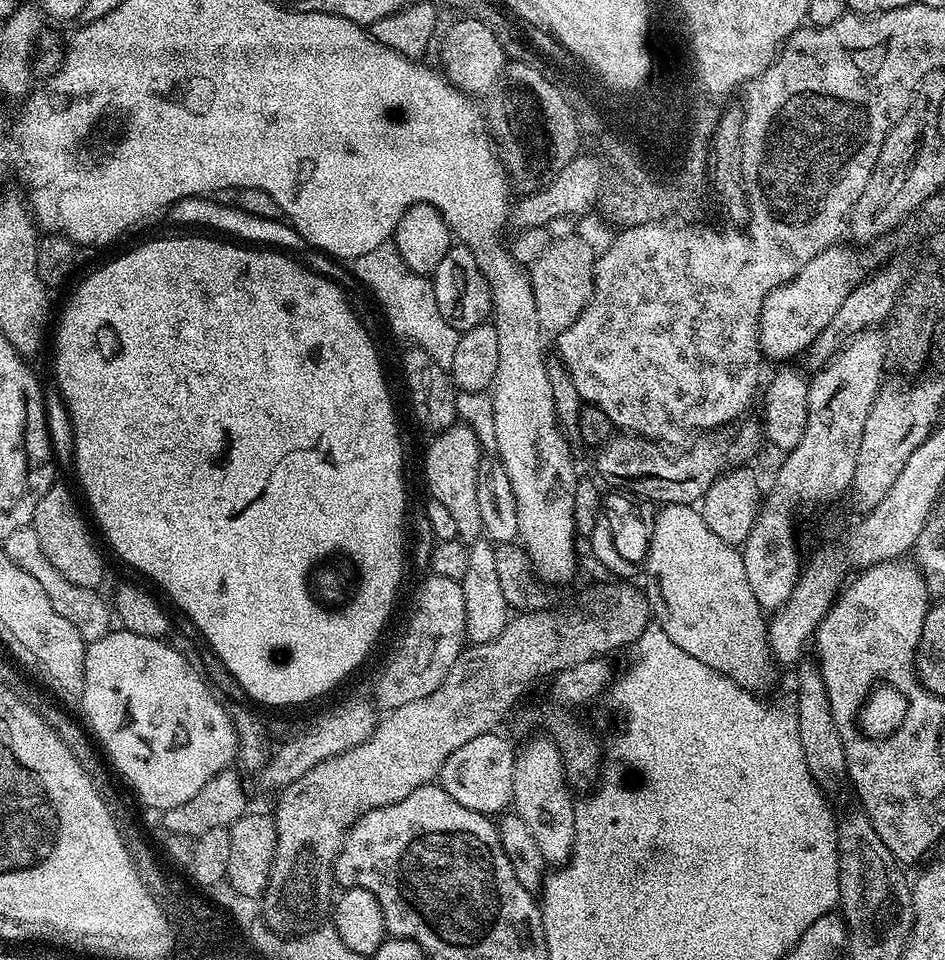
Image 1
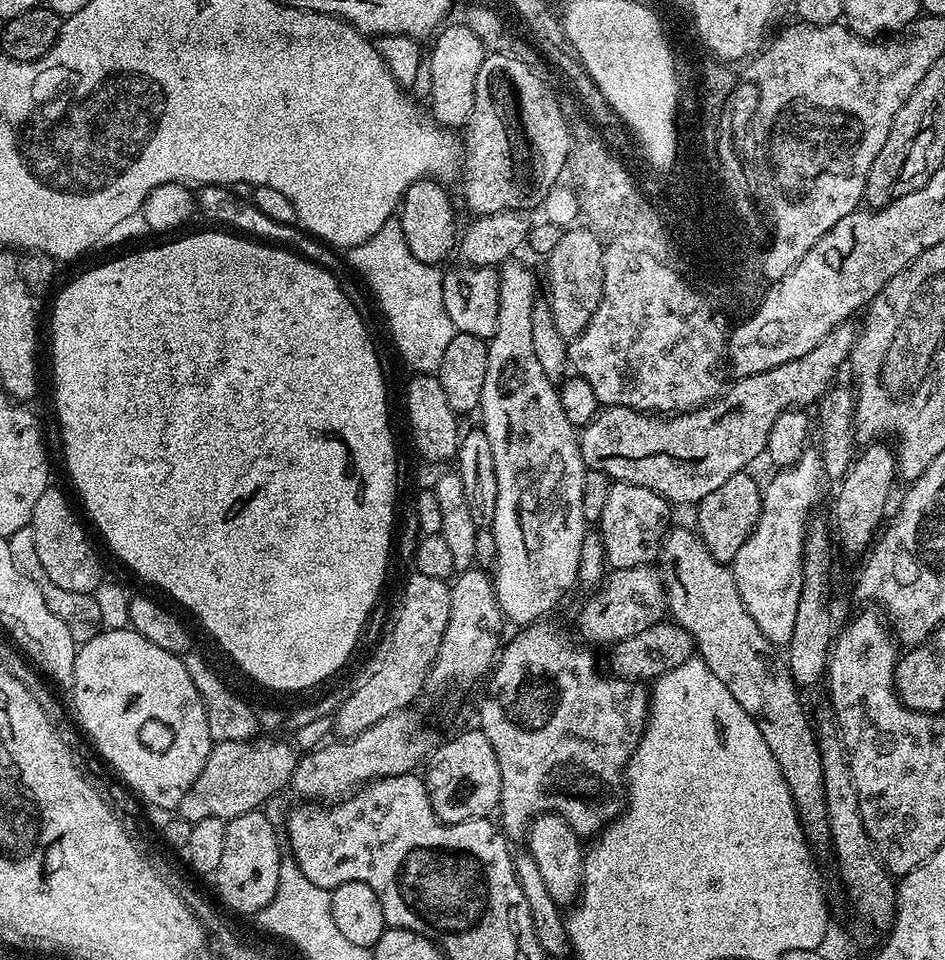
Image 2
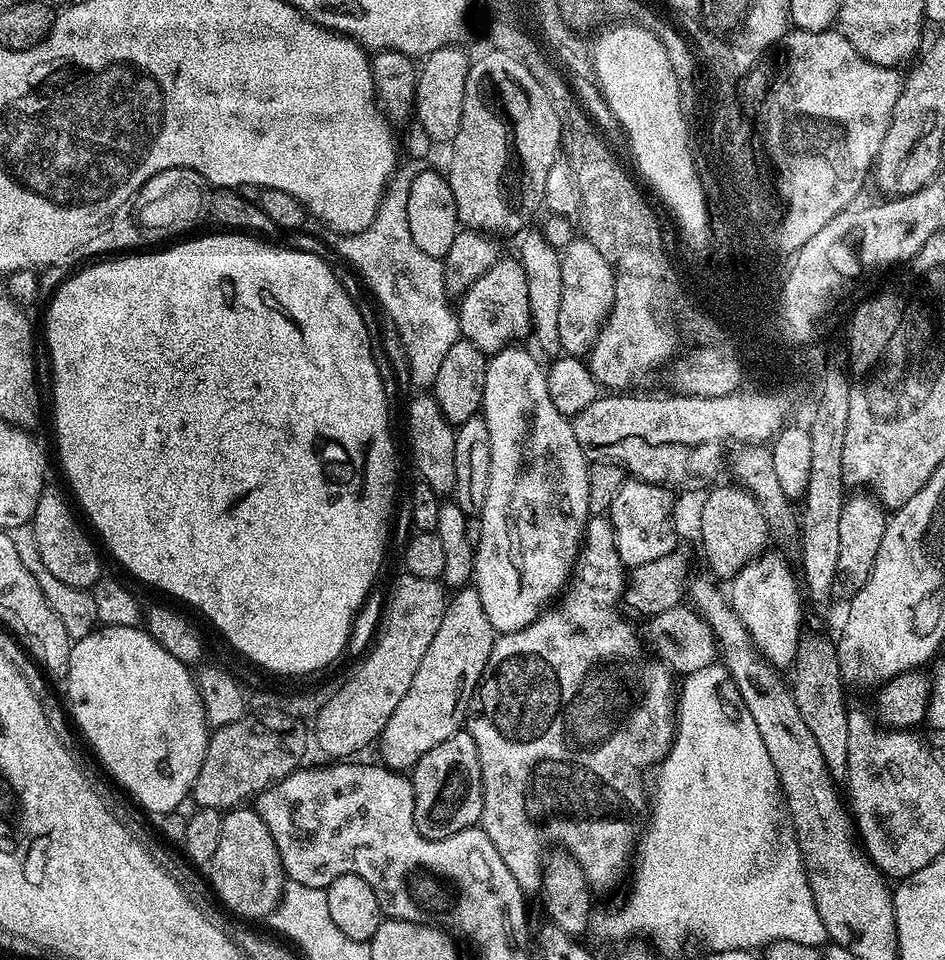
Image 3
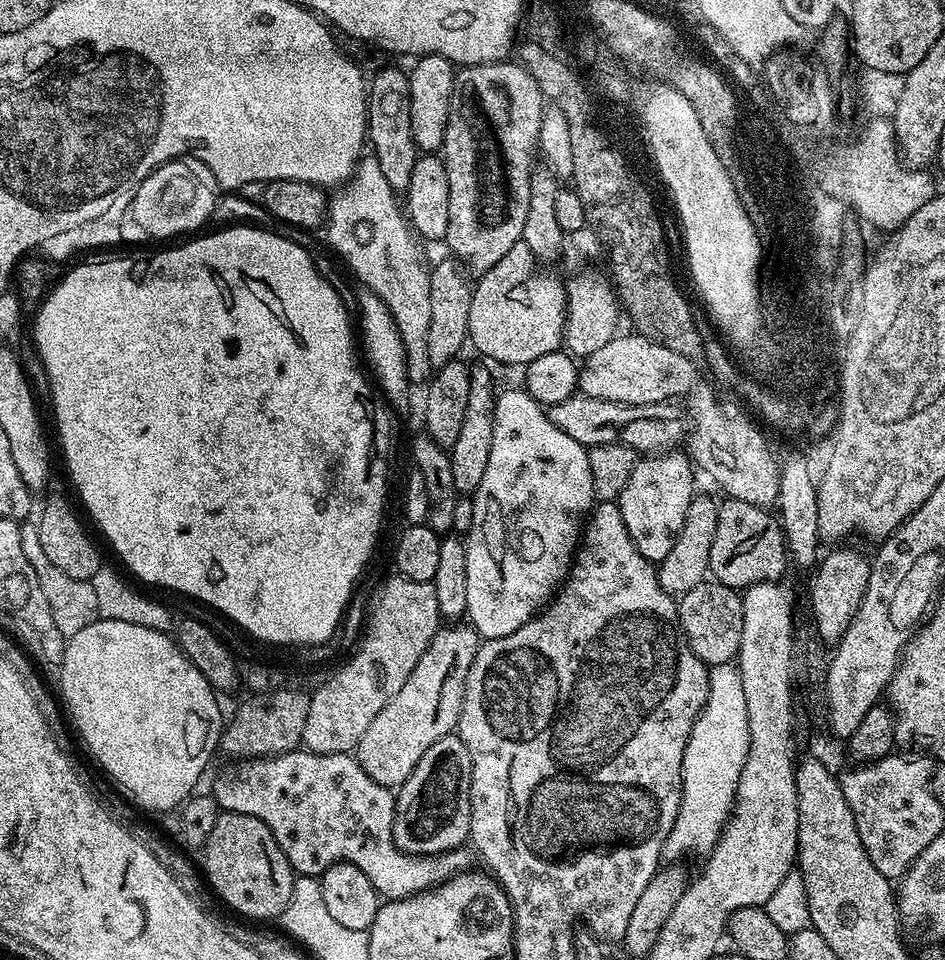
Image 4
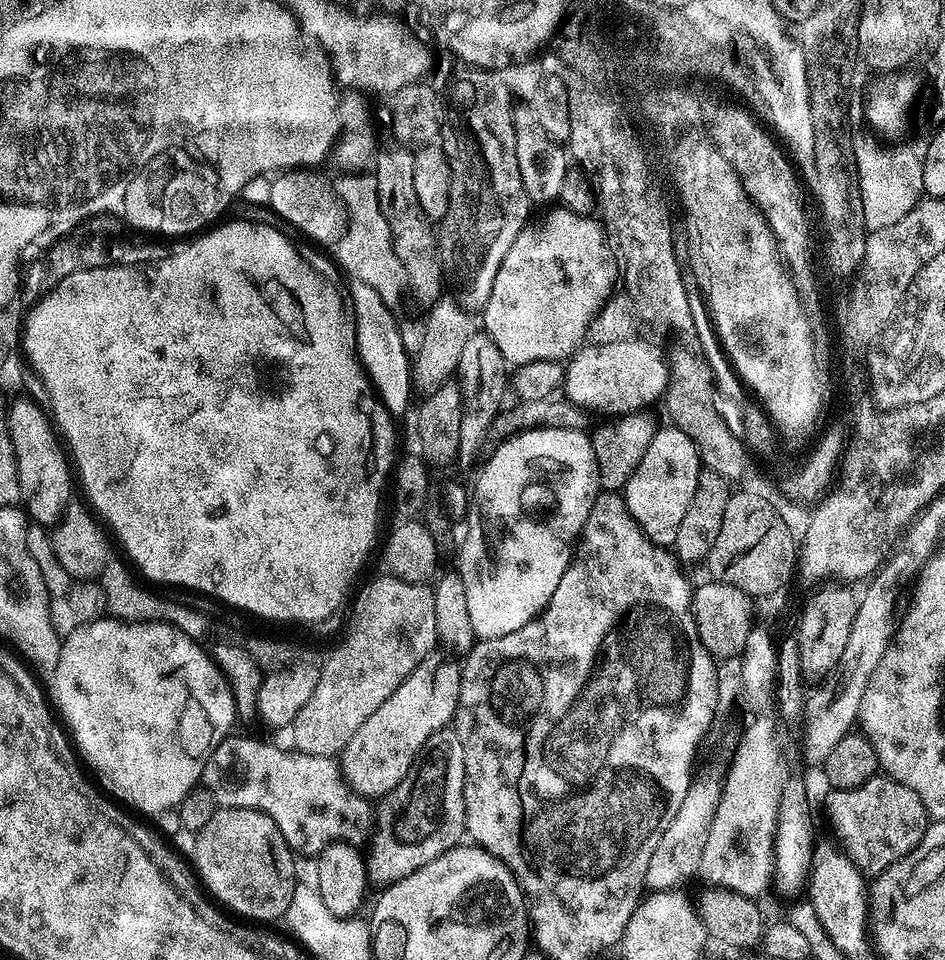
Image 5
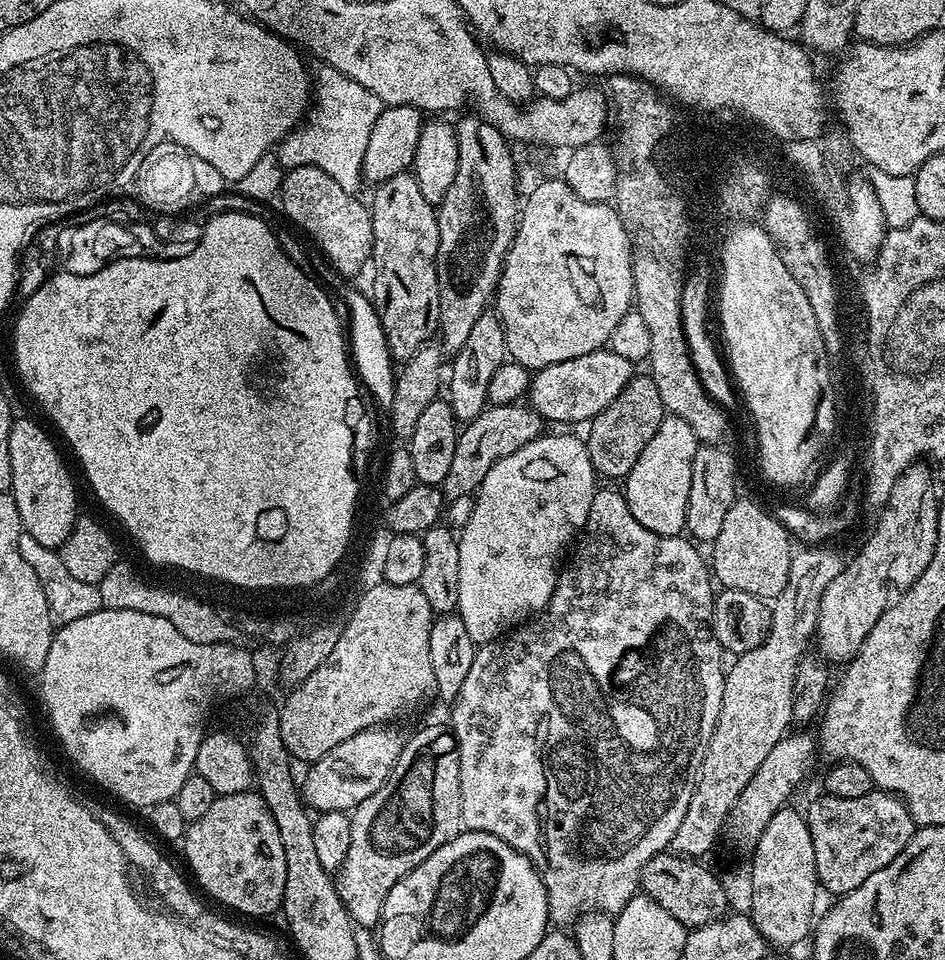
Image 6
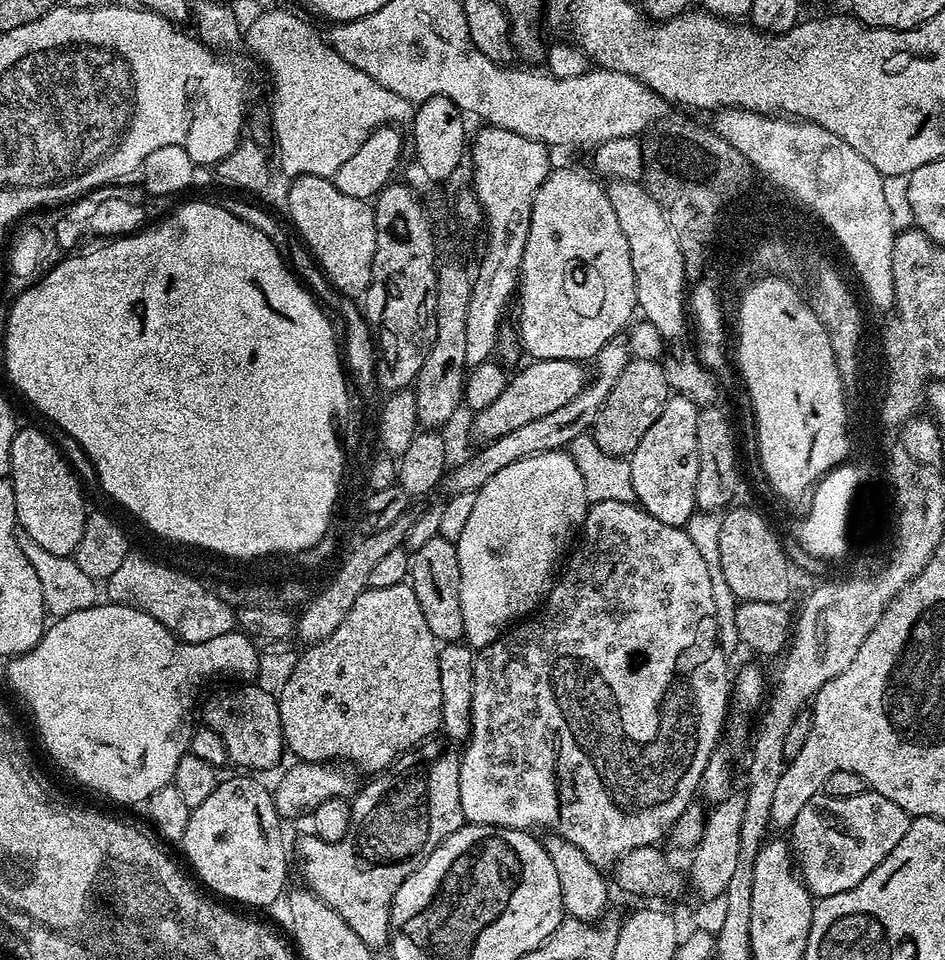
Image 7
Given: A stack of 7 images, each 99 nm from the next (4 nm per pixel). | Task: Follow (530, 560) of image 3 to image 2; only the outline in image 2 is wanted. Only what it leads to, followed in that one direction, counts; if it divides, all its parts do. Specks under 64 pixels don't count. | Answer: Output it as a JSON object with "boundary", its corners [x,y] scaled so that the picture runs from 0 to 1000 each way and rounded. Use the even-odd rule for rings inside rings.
{"boundary":[[[543,269],[528,280],[529,289],[529,318],[527,319],[527,340],[525,347],[515,355],[516,359],[516,380],[514,381],[514,402],[510,402],[510,415],[506,433],[509,433],[510,445],[514,456],[519,456],[519,469],[523,469],[523,494],[527,498],[527,523],[523,523],[523,544],[520,552],[525,566],[525,578],[523,580],[523,599],[521,600],[521,610],[525,616],[525,623],[530,638],[539,647],[542,646],[546,652],[558,652],[570,647],[605,611],[611,611],[612,585],[616,581],[616,560],[620,553],[620,543],[616,535],[616,502],[618,501],[618,478],[614,472],[614,456],[611,447],[605,444],[603,435],[596,426],[593,418],[593,410],[589,401],[574,386],[574,381],[569,378],[569,373],[565,369],[563,349],[561,348],[561,329],[565,323],[569,311],[567,305],[567,292],[563,289],[563,283],[554,275],[549,275],[549,270]]]}

